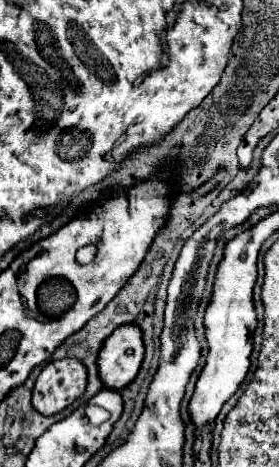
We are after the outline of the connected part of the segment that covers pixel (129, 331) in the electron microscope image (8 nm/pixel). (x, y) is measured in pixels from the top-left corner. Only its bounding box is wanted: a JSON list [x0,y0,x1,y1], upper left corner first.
[97,324,143,390]

